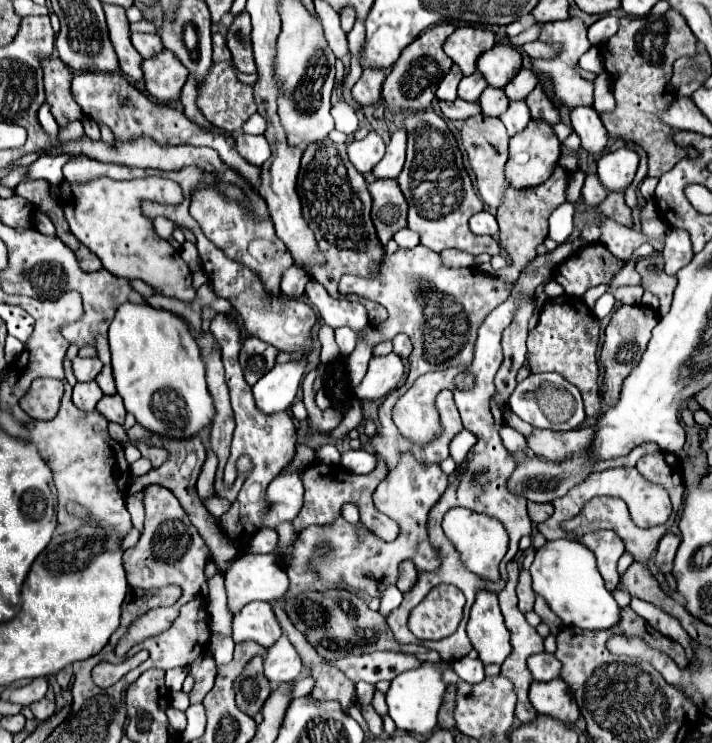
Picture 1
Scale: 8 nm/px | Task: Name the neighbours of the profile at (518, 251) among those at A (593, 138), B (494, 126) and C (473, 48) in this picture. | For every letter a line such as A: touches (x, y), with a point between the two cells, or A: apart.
A: apart
B: touches (502, 197)
C: apart

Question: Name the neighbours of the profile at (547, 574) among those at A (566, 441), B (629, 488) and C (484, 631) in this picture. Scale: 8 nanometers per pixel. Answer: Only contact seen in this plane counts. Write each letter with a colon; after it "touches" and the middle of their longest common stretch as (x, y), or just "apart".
A: apart
B: touches (561, 538)
C: apart

